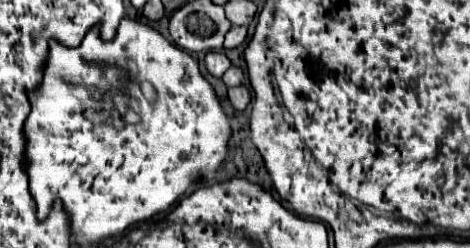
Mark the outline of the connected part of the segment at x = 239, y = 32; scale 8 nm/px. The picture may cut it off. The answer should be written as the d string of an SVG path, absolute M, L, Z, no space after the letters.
M233 26L225 36L225 48L235 48L235 46L243 44L245 38L247 38L247 28L245 26Z

